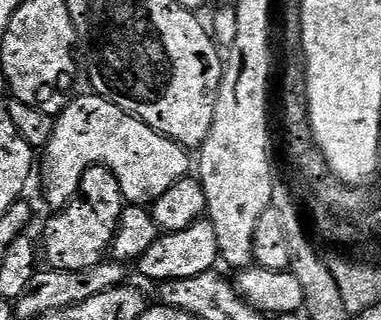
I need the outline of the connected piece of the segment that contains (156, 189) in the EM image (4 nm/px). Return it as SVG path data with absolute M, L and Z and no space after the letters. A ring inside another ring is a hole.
M95 94L87 95L77 95L69 100L64 111L55 117L56 125L50 134L50 142L42 149L41 156L44 157L41 160L39 157L38 160L40 188L44 191L44 200L49 204L49 209L65 208L75 196L82 174L94 164L101 164L103 168L110 169L114 178L118 178L118 186L128 204L141 206L151 205L152 201L162 198L162 194L166 194L166 190L170 190L170 186L174 186L174 182L183 180L189 175L189 153L179 144L150 130L150 126L146 126L138 117L131 116L129 112L123 112L121 108L114 106L114 102Z

